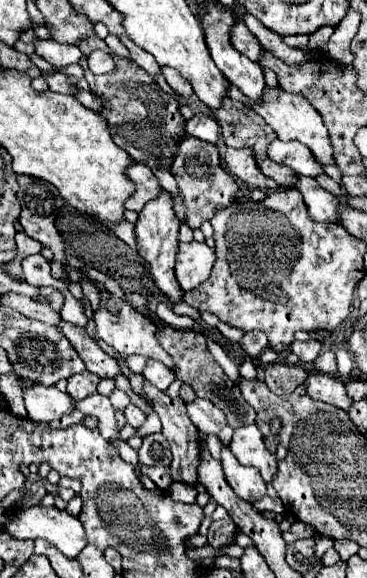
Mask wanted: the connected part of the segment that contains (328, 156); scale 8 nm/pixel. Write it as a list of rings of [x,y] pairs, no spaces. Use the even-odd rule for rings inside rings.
[[[229,86],[229,98],[231,98],[231,100],[239,100],[239,102],[243,102],[245,106],[253,108],[253,110],[277,132],[279,140],[297,140],[297,142],[305,144],[305,146],[313,152],[313,156],[315,156],[323,166],[335,164],[335,162],[333,162],[333,154],[331,154],[331,142],[329,142],[329,138],[327,138],[327,128],[323,126],[323,120],[319,118],[319,112],[317,112],[301,94],[285,92],[285,90],[281,90],[281,86],[277,86],[277,88],[265,86],[261,100],[259,100],[259,102],[253,102],[253,100],[249,100],[245,94],[241,94],[239,88]]]

